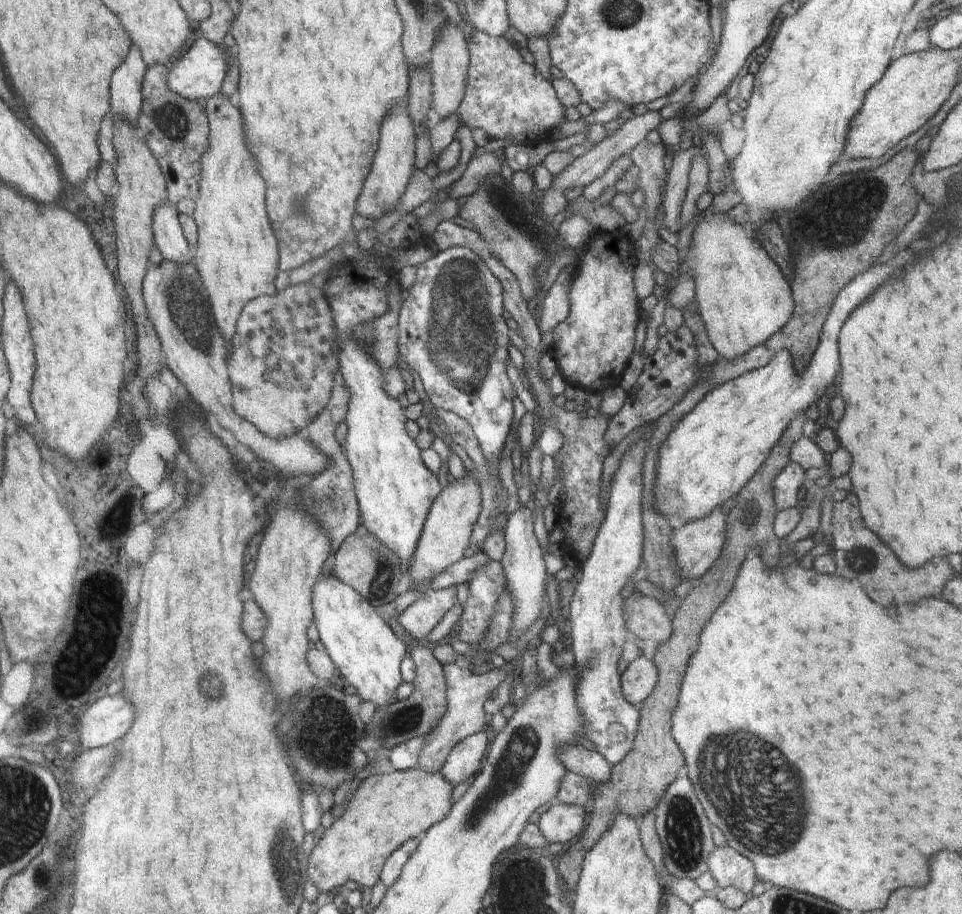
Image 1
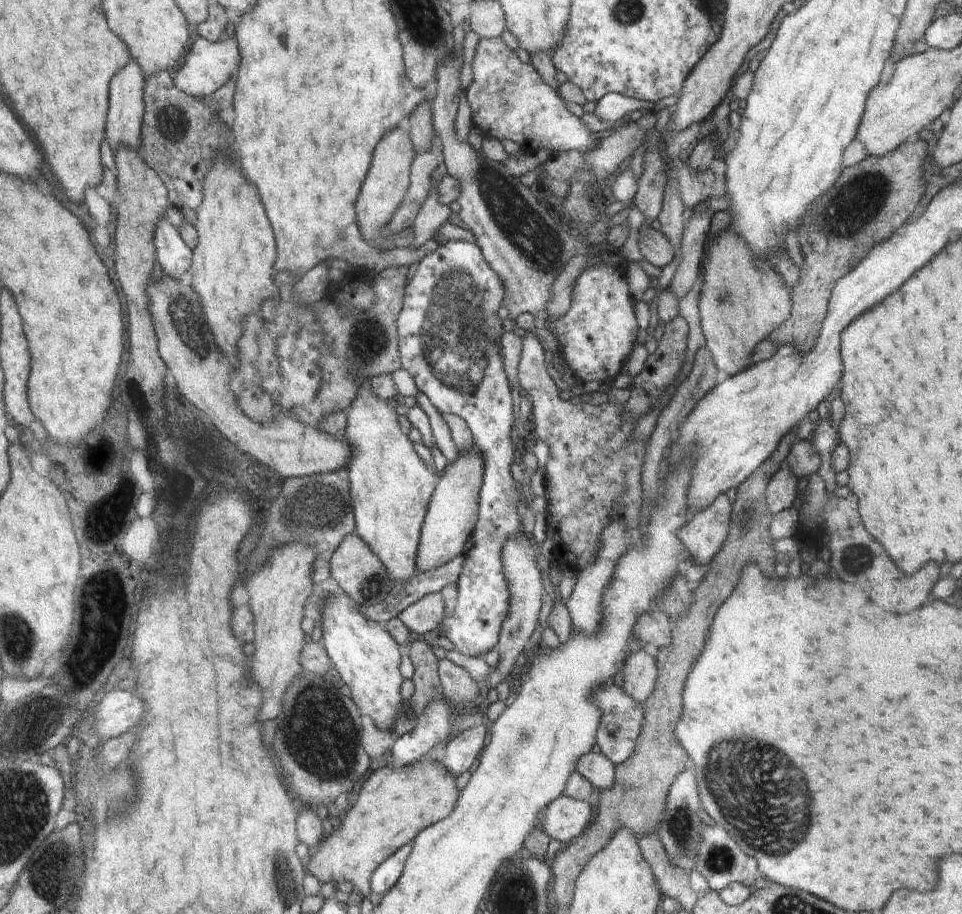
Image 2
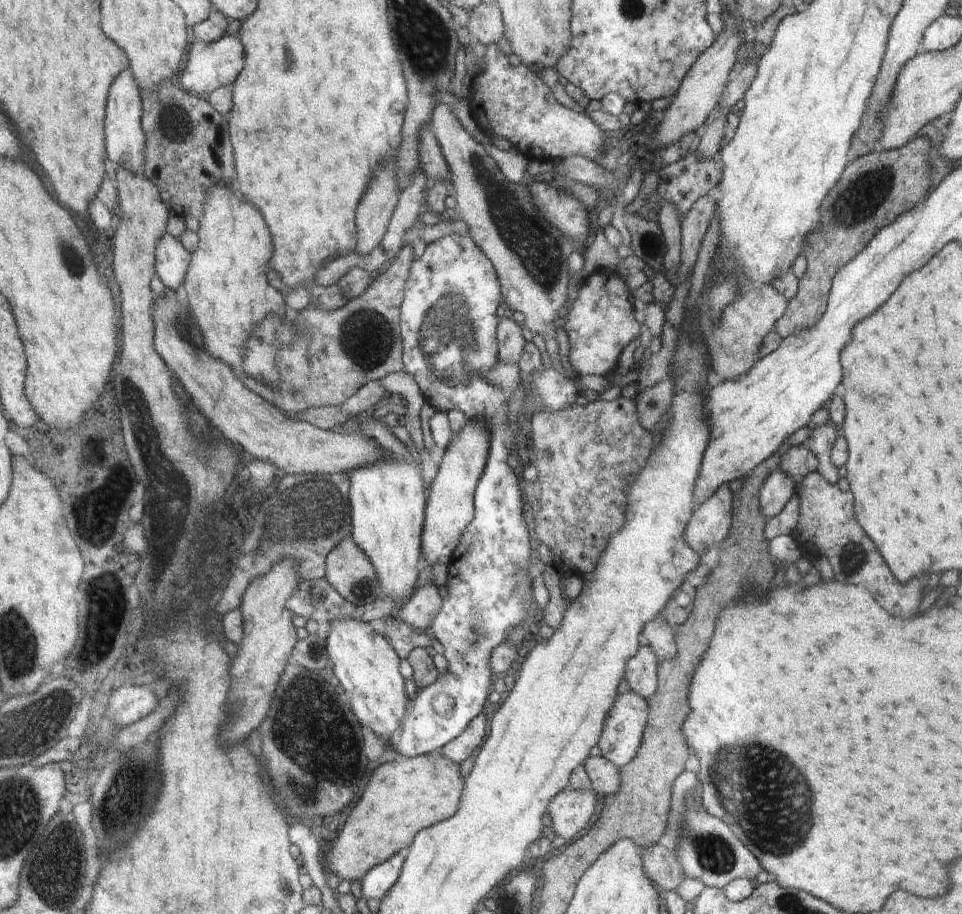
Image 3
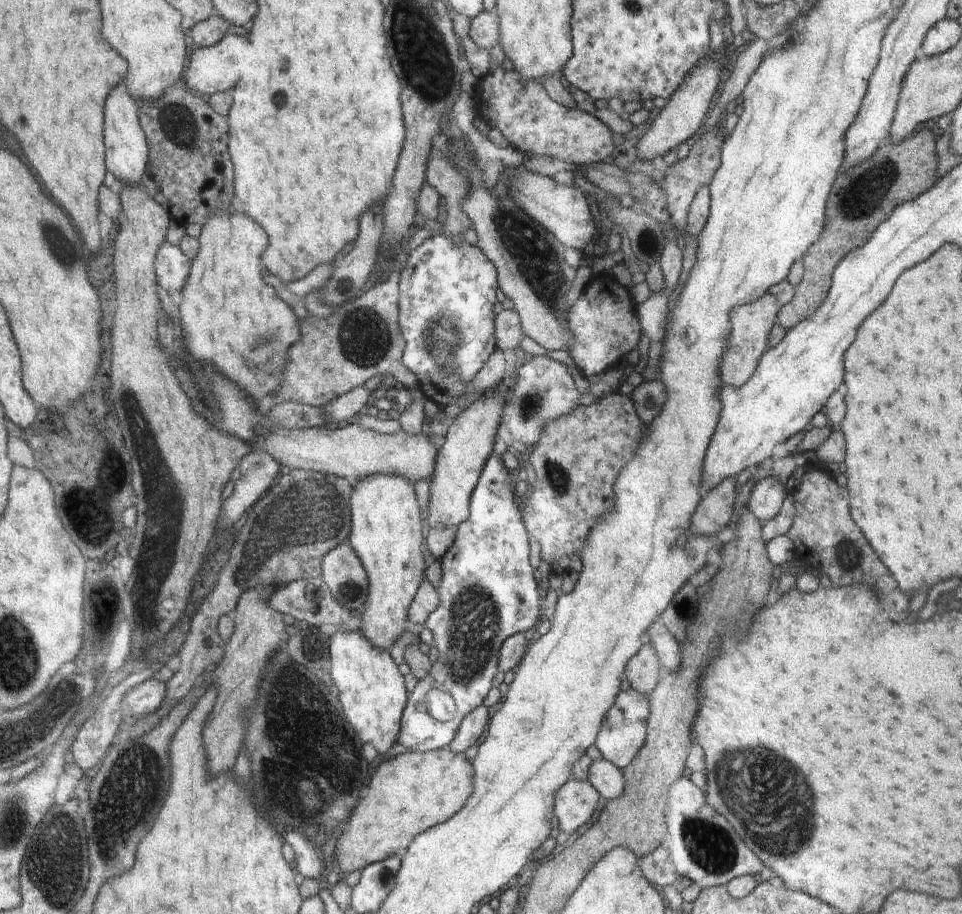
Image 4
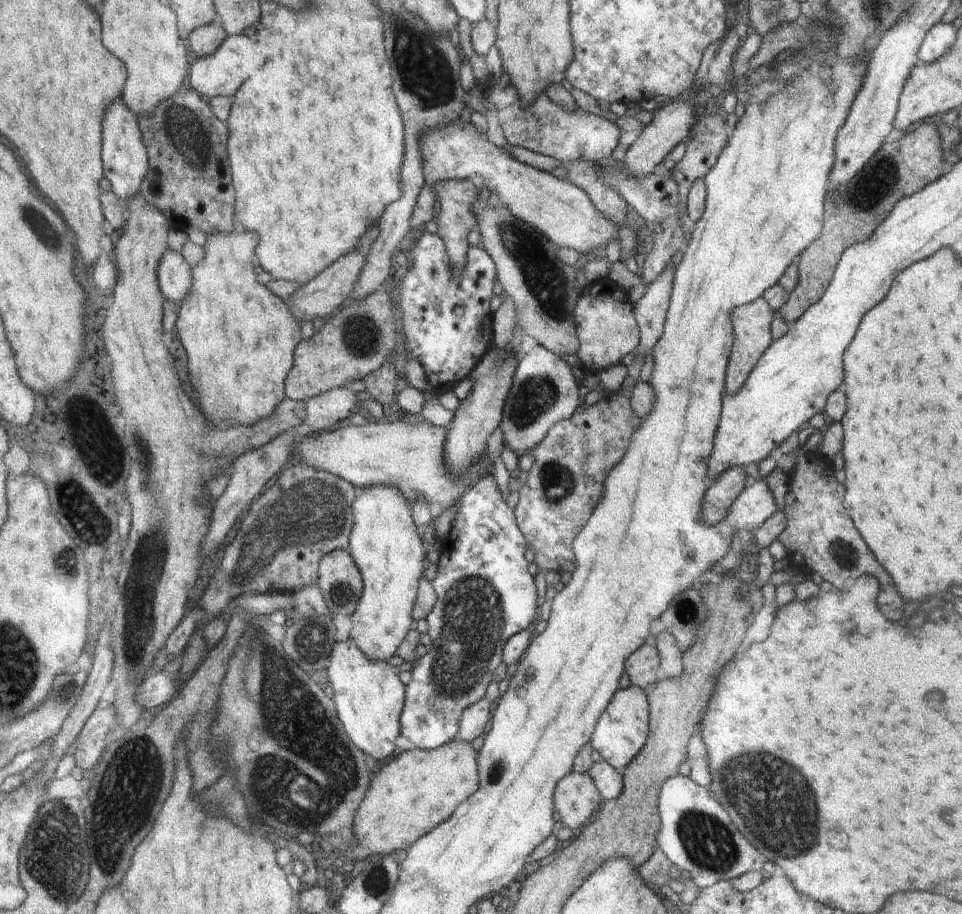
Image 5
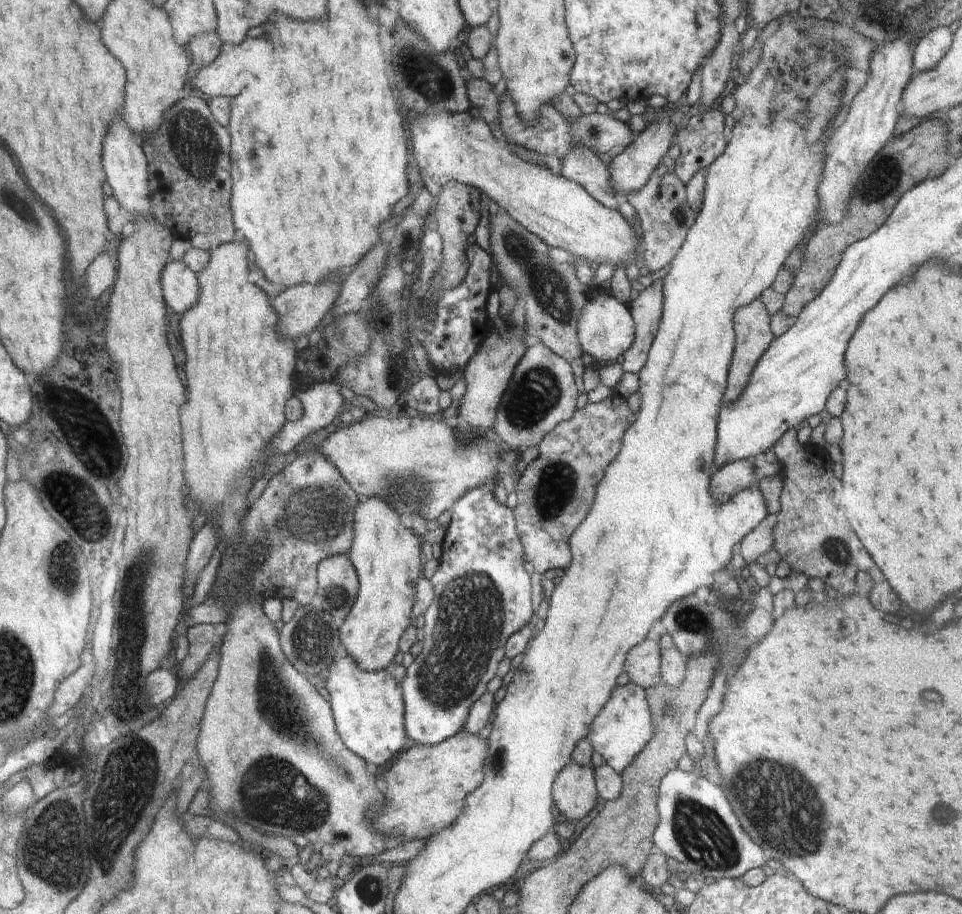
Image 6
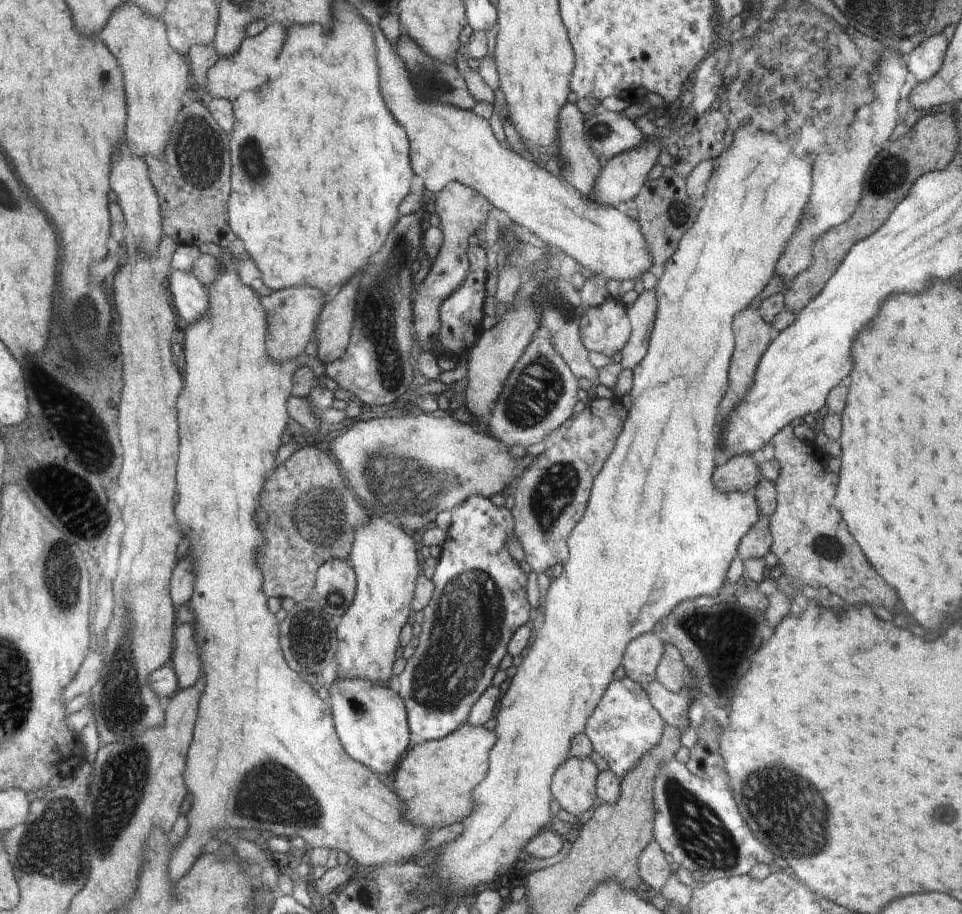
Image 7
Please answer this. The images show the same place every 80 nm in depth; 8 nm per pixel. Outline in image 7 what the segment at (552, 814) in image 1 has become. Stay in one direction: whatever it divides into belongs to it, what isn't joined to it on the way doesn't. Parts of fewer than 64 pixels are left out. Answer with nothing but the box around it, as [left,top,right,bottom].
[553,757,600,816]

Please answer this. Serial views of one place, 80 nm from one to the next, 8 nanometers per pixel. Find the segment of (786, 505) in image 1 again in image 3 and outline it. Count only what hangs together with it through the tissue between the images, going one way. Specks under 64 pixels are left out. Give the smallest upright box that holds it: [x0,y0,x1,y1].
[759,468,794,518]

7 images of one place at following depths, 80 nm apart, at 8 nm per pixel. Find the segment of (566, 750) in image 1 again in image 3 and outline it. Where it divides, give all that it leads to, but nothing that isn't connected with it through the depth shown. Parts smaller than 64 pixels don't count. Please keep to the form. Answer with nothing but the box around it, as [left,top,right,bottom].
[584,756,621,795]

